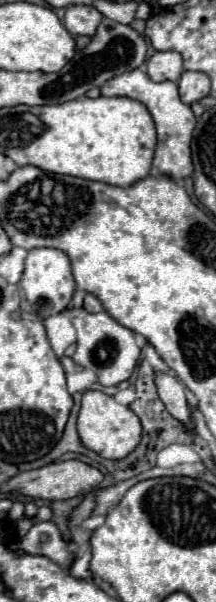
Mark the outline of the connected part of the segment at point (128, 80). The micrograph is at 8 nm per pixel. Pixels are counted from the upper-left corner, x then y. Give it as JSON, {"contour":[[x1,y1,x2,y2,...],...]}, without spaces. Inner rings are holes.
{"contour":[[135,69,135,71,127,71,123,75,117,75,115,79,109,79,107,83,103,83,101,95,129,97,129,99,135,99,147,107,147,111,151,113,151,117,155,121,155,129,157,129,157,147,155,147,155,157,153,157,153,167,157,171,171,175,173,179,189,177,193,173,189,145,191,145,191,137,193,137,193,129,197,125,197,119,195,119,191,107,181,103,177,85,173,81,155,83,149,79,149,75,145,71]]}

